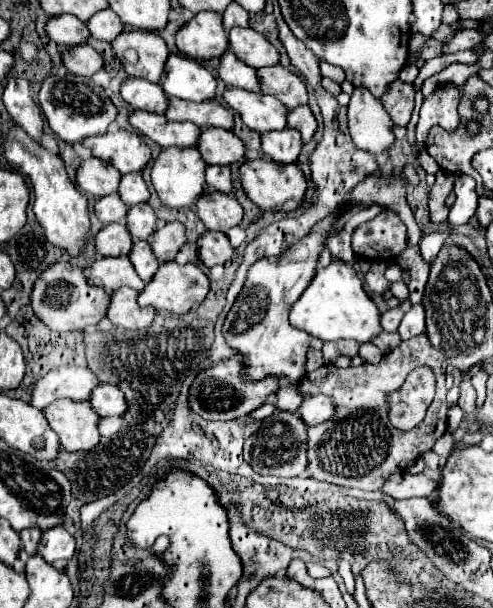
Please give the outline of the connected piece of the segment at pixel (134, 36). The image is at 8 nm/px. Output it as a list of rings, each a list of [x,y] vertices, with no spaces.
[[[141,30],[121,32],[113,40],[113,52],[129,76],[137,76],[149,82],[159,82],[169,58],[165,40],[155,32]]]

